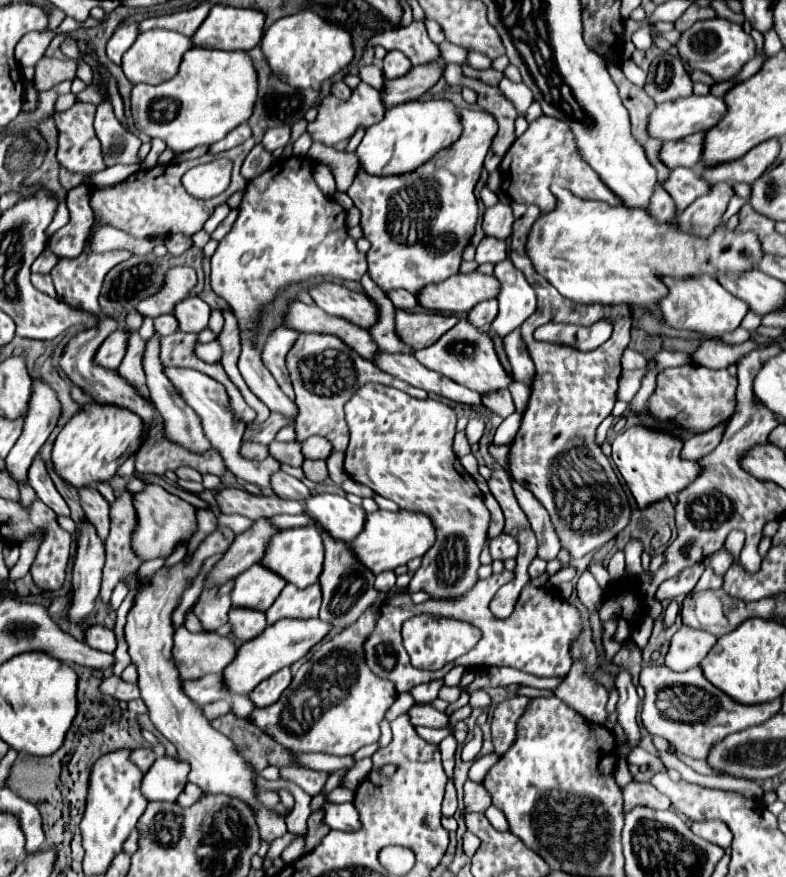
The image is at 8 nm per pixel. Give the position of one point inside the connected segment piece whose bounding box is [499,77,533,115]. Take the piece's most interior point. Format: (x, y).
(521, 96)

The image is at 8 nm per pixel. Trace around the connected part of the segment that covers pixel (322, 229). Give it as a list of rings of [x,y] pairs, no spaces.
[[[291,157],[249,181],[239,205],[239,217],[211,257],[211,287],[230,304],[238,321],[242,344],[238,369],[249,389],[271,411],[293,417],[295,403],[277,387],[261,361],[261,351],[251,343],[261,309],[273,305],[277,295],[291,285],[315,277],[359,281],[365,271],[365,255],[359,253],[355,239],[347,233],[345,209],[319,189],[313,179],[311,159]]]

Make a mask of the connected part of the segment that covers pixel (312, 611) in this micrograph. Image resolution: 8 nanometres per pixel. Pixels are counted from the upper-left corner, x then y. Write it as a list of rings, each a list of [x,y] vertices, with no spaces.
[[[313,583],[305,589],[297,589],[295,585],[285,585],[275,603],[265,611],[267,625],[277,623],[281,617],[289,619],[315,619],[321,605],[321,587]]]

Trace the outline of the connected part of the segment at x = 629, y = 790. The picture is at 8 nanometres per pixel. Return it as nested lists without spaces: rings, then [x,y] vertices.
[[[631,781],[623,789],[623,797],[625,797],[625,811],[633,809],[635,805],[647,805],[651,809],[669,809],[671,805],[669,797],[659,793],[653,785],[639,783],[639,781]]]

